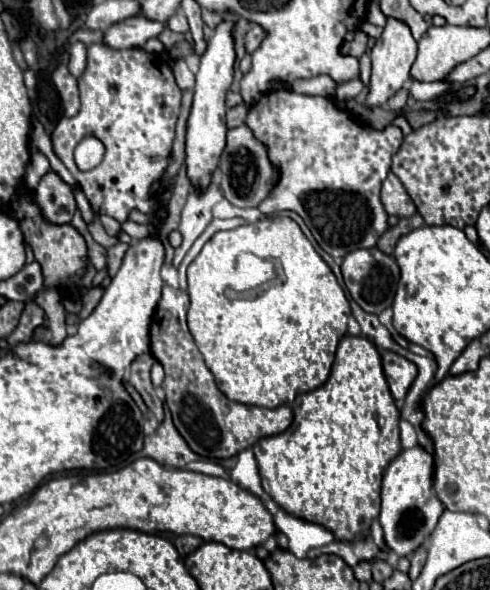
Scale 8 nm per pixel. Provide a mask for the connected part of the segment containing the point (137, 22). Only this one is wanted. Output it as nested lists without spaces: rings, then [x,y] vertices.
[[[134,16],[134,18],[126,18],[114,26],[110,26],[104,34],[104,42],[116,50],[122,48],[142,48],[146,44],[146,40],[156,38],[162,34],[162,30],[166,28],[166,22],[158,22],[158,20],[150,20],[146,16]]]

